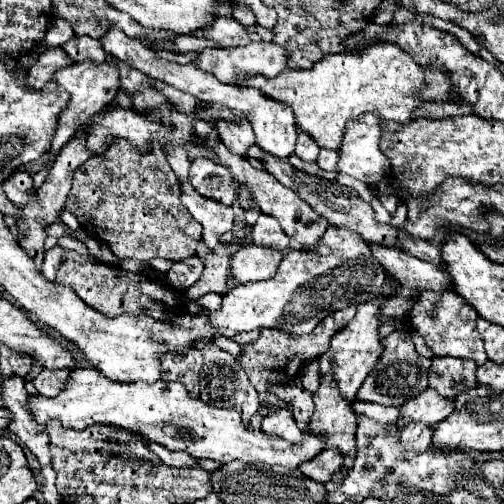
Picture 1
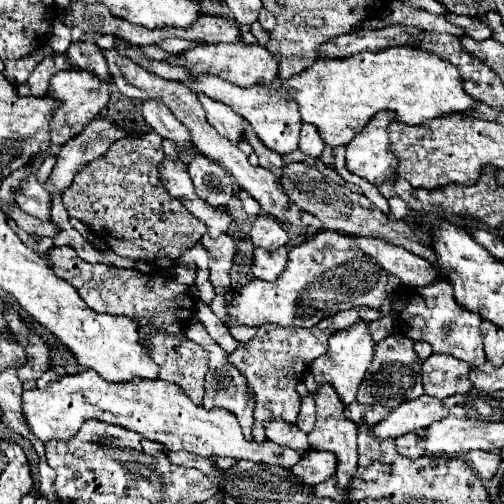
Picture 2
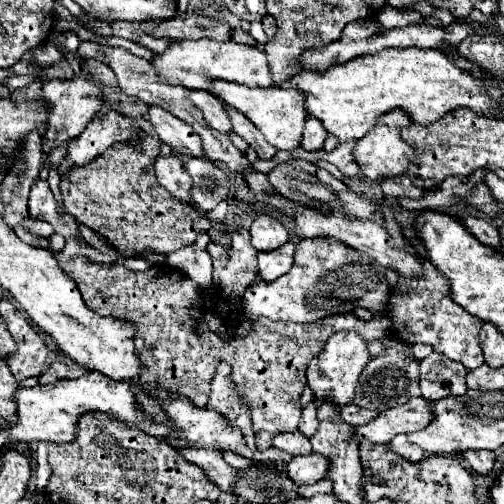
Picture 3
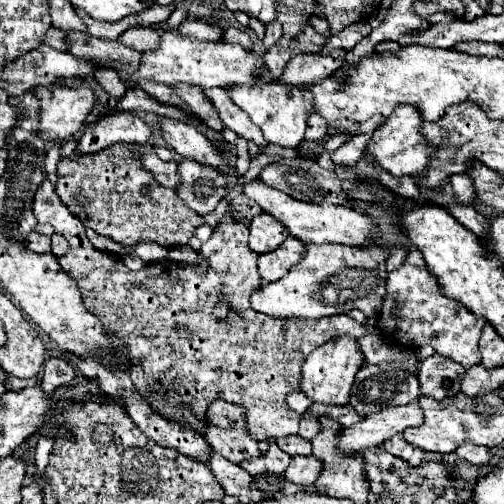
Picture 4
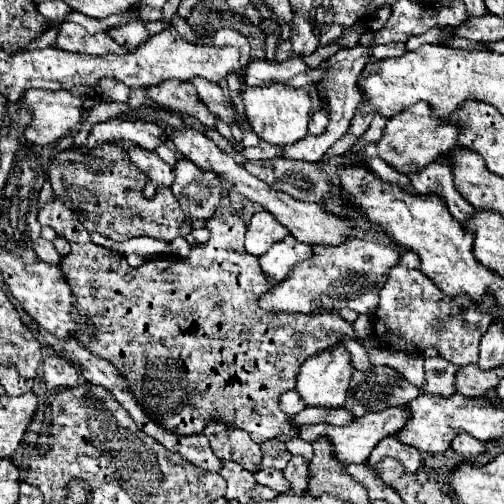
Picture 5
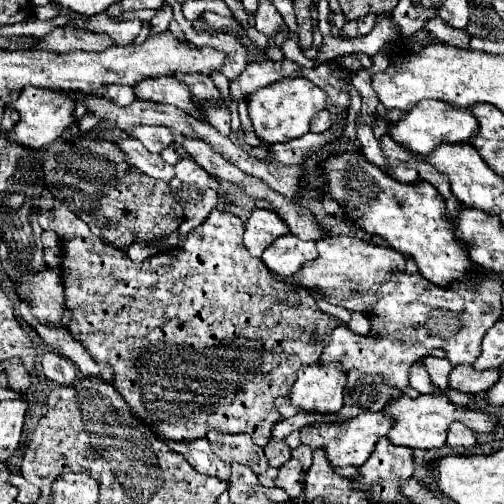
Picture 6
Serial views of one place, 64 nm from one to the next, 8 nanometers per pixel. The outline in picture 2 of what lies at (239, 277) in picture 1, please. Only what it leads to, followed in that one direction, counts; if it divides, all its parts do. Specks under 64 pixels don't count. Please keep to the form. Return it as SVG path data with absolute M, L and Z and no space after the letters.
M282 246L278 250L254 248L250 272L252 272L252 276L256 276L260 280L270 280L272 282L286 268L286 262L288 262L288 246Z

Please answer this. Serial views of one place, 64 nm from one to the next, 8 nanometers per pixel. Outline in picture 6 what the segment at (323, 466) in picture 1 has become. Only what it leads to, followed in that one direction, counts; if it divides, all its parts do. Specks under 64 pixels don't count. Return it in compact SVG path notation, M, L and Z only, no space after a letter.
M290 458L282 468L280 474L276 478L276 486L286 490L286 494L290 498L298 498L302 494L302 486L300 486L300 472L304 472L302 464L296 458Z

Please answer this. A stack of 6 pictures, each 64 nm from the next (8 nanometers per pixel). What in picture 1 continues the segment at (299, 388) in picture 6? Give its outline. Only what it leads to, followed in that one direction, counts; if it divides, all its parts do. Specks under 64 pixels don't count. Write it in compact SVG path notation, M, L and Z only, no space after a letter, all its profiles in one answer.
M386 274L386 280L384 280L384 286L382 286L382 292L376 300L368 300L366 304L358 304L358 310L356 310L356 316L332 338L332 344L330 344L330 350L324 352L324 356L318 358L320 362L320 374L334 374L336 376L336 382L338 382L338 388L340 388L340 394L348 400L348 402L354 402L354 396L358 392L358 388L362 386L362 382L366 380L366 376L372 372L372 366L376 366L376 362L380 360L382 356L382 338L378 336L378 328L380 328L380 316L382 316L382 306L384 302L394 296L398 290L398 282L394 276Z

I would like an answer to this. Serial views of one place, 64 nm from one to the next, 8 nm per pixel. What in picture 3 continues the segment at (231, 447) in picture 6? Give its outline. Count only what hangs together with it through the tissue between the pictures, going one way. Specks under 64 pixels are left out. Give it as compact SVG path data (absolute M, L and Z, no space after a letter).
M216 364L216 366L218 368L216 368L212 384L210 384L210 398L208 398L206 408L212 408L212 410L224 414L226 420L230 420L230 424L234 424L236 428L242 430L248 448L256 448L252 422L250 422L250 410L244 404L244 400L240 400L238 392L234 390L232 372L230 372L228 364Z

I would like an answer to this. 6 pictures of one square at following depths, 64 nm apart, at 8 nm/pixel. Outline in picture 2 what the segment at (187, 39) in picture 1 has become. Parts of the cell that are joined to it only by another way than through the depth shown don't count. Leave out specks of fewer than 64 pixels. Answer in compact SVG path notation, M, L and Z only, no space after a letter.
M166 38L166 40L160 42L160 46L162 46L166 52L182 52L182 50L194 48L196 42L188 42L188 40L180 40L180 38Z

